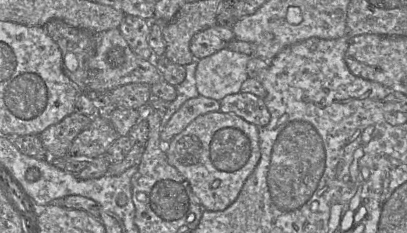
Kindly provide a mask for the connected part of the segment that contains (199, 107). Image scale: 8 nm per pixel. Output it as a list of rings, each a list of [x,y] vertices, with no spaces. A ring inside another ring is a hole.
[[[200,95],[189,99],[182,104],[162,128],[160,134],[162,143],[167,144],[171,142],[175,136],[184,131],[196,118],[218,111],[220,111],[220,102],[215,99]]]

